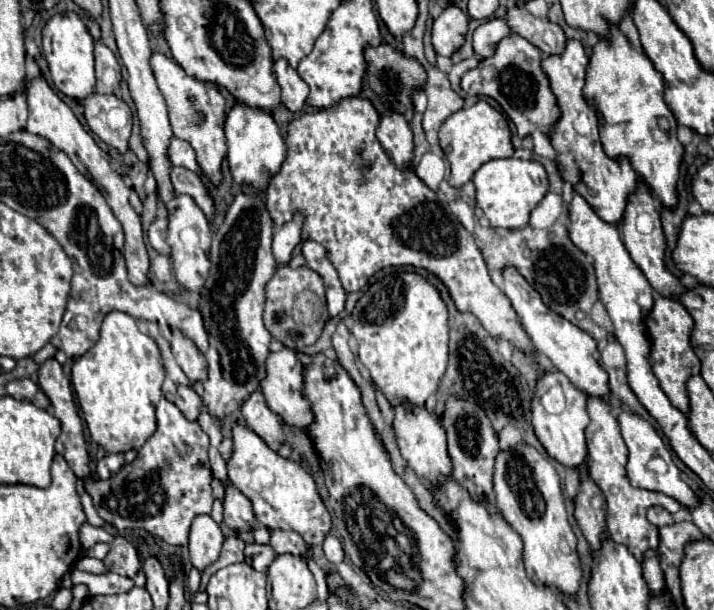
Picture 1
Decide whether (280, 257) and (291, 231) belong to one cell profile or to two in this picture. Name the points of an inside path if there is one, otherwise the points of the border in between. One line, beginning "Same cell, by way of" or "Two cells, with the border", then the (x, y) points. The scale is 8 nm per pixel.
Same cell, by way of (281, 247)

